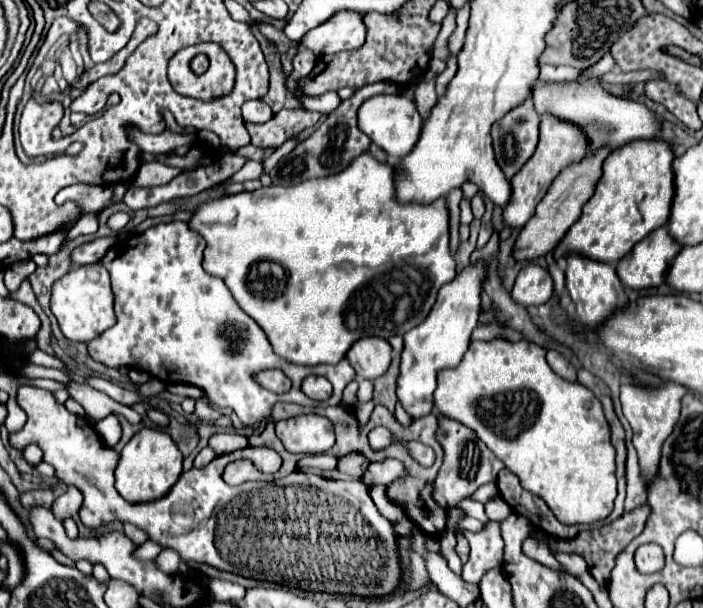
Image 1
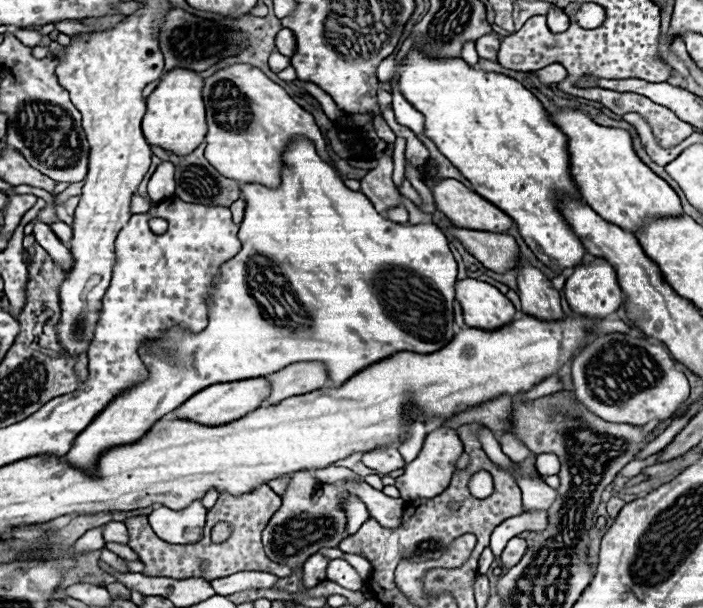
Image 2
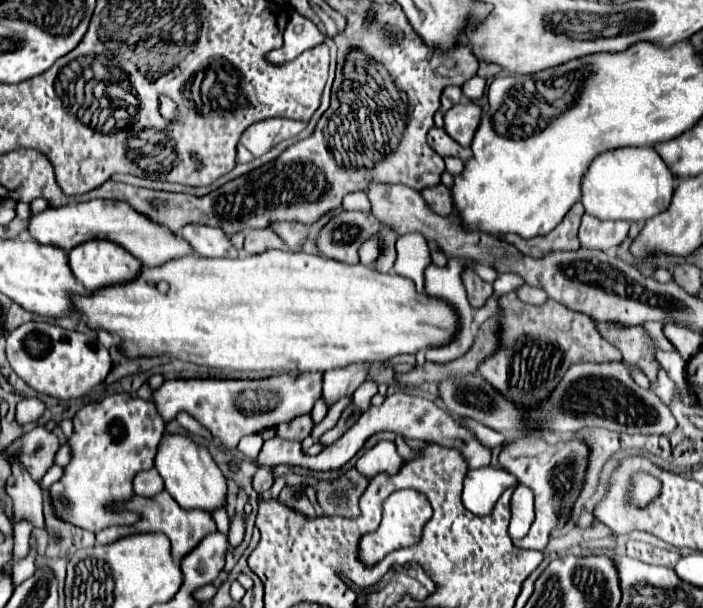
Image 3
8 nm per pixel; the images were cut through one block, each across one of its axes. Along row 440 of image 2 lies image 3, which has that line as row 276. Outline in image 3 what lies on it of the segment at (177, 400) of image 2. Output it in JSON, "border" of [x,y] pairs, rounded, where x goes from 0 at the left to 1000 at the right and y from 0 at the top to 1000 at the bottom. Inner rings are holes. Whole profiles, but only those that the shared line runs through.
{"border":[[[128,395],[128,398],[119,398],[108,408],[102,408],[97,418],[97,434],[100,434],[100,444],[105,447],[108,461],[114,461],[119,467],[119,474],[131,477],[131,480],[139,474],[148,474],[148,470],[185,464],[196,454],[196,447],[202,441],[202,431],[196,424],[185,421],[185,414],[179,414],[168,401],[151,398],[151,395]]]}

